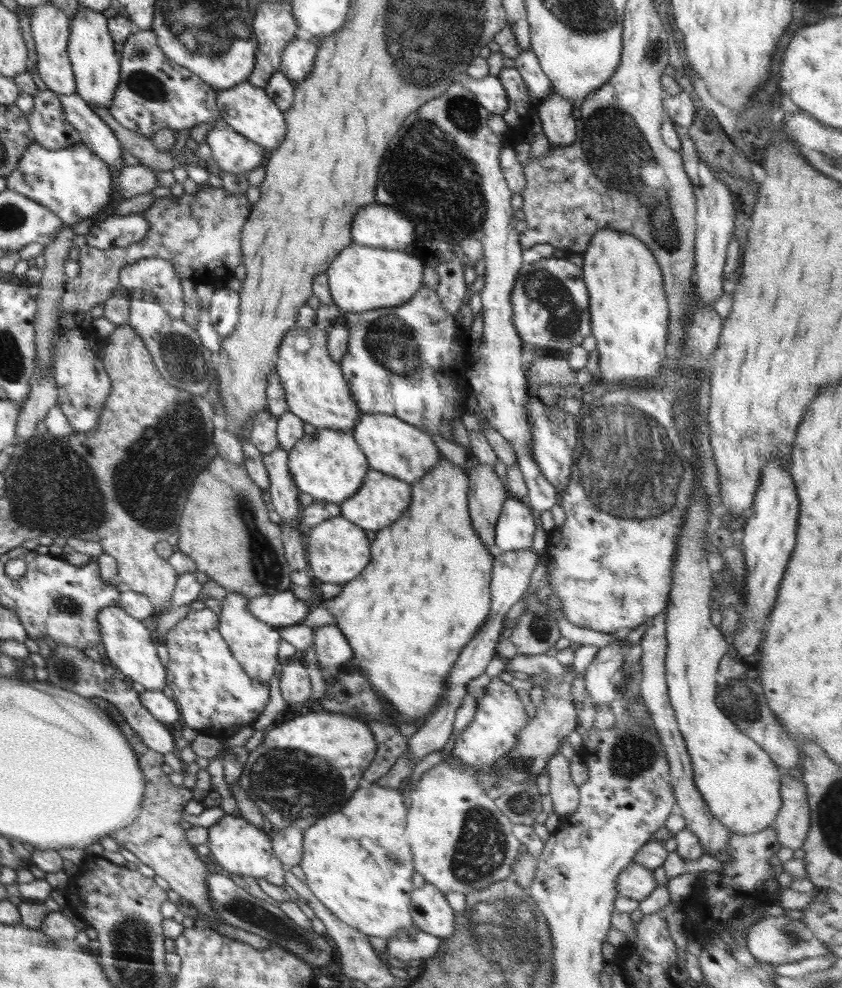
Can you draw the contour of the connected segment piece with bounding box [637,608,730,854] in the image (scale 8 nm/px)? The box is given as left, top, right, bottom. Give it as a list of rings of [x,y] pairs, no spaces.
[[[667,608],[656,617],[652,618],[646,635],[642,637],[639,645],[642,648],[642,682],[640,682],[638,696],[645,706],[657,735],[661,738],[662,746],[666,752],[669,763],[668,781],[674,791],[675,804],[678,813],[684,817],[685,828],[698,835],[700,844],[707,854],[720,854],[726,852],[729,843],[730,830],[710,812],[706,801],[698,792],[693,779],[693,765],[682,733],[677,727],[675,710],[672,708],[668,697],[668,688],[665,675],[665,660],[668,644],[666,640],[665,618]]]

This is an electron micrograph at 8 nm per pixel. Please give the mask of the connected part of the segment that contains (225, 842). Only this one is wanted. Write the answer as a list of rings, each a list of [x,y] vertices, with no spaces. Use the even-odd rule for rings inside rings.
[[[225,814],[220,821],[207,828],[207,845],[210,848],[210,857],[229,874],[263,878],[272,884],[281,886],[285,883],[284,864],[274,854],[271,845],[272,830],[258,828],[250,824],[244,817]]]

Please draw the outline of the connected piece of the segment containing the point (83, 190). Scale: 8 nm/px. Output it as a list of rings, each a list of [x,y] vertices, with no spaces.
[[[34,142],[28,145],[18,167],[6,177],[7,189],[33,198],[40,205],[53,210],[64,226],[86,219],[94,222],[104,216],[102,210],[112,202],[112,176],[108,165],[84,144],[61,150],[48,150]]]

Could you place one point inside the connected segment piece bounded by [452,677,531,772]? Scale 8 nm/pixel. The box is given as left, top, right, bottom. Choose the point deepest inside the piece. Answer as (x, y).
(492, 734)

